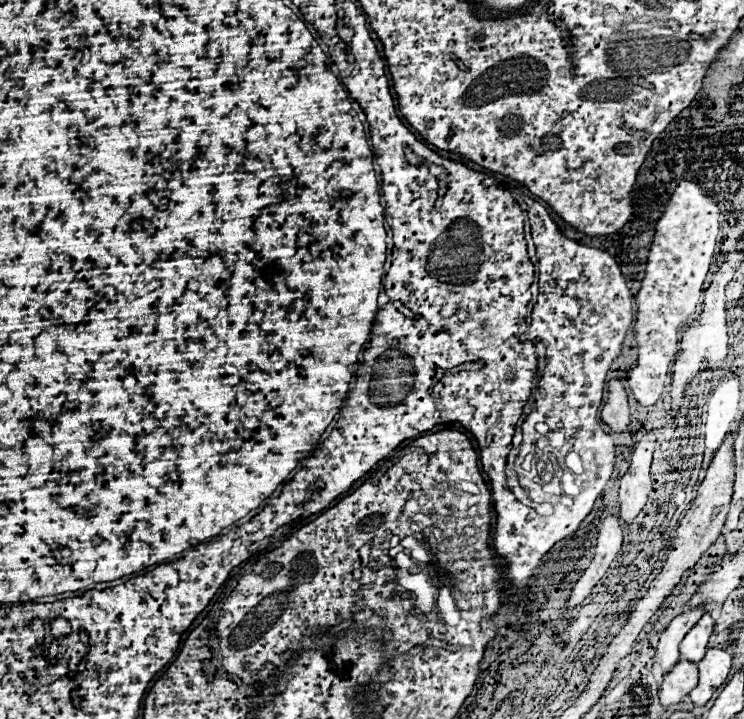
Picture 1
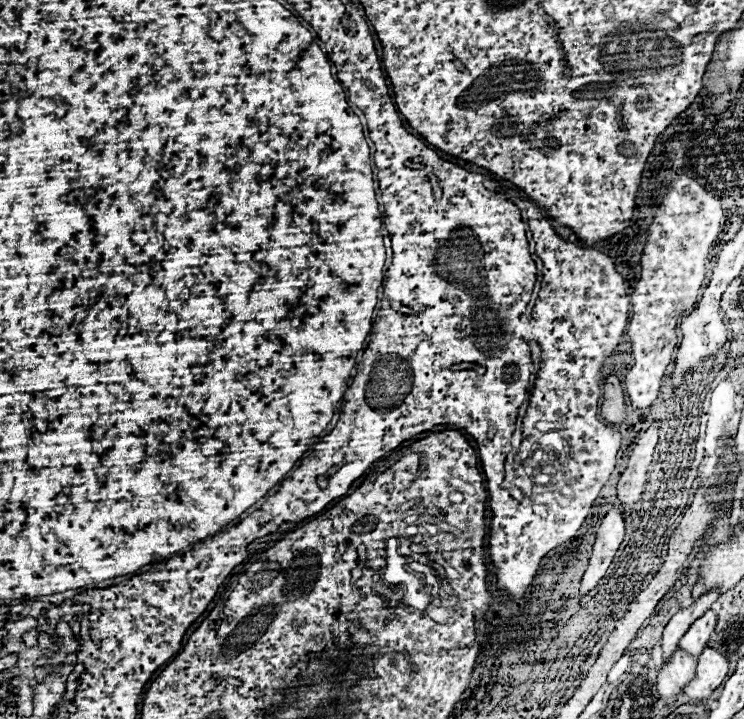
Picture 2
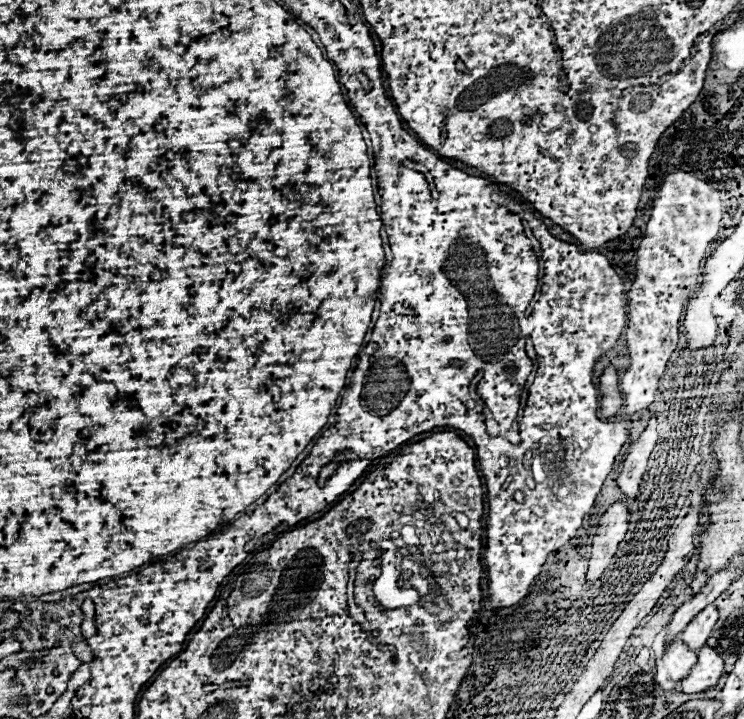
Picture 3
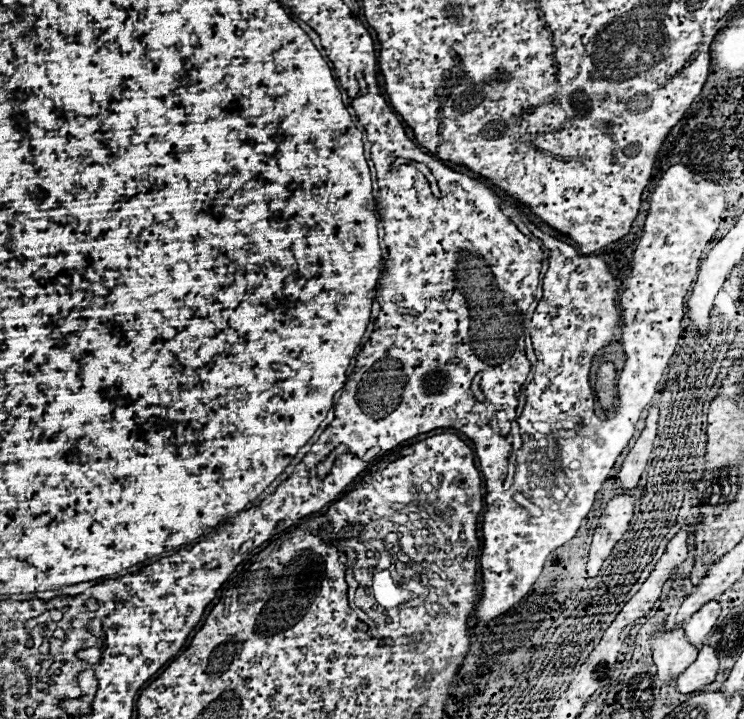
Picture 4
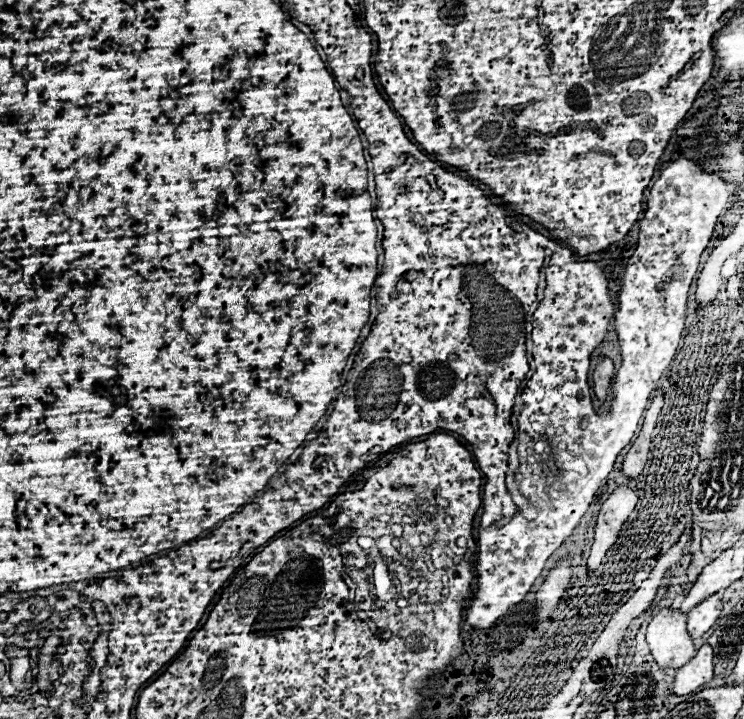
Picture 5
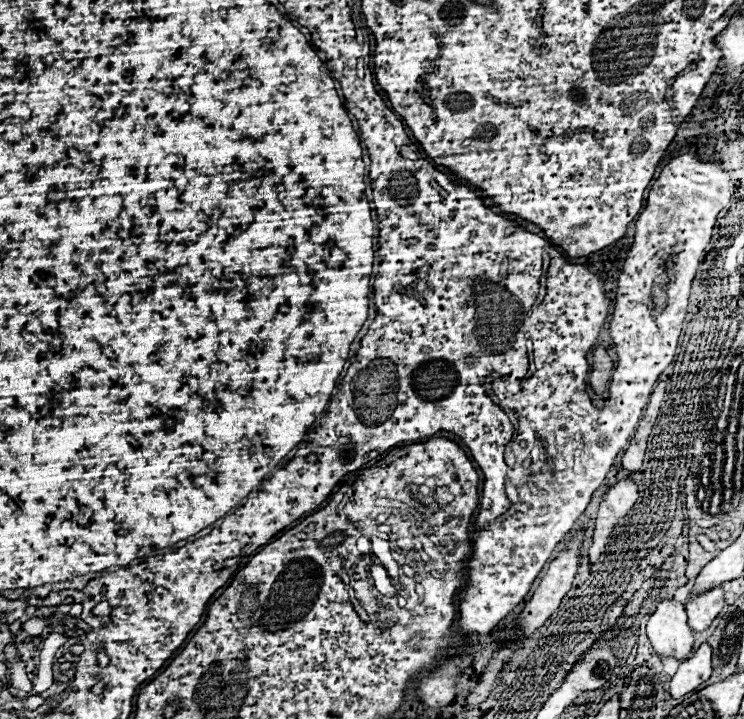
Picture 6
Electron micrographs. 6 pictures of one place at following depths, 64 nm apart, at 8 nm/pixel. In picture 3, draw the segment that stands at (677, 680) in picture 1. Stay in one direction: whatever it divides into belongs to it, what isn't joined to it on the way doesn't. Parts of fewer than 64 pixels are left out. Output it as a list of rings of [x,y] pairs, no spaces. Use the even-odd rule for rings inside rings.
[[[676,636],[666,648],[662,658],[656,660],[656,682],[662,690],[678,690],[680,680],[696,664],[696,652],[690,652],[680,636]]]

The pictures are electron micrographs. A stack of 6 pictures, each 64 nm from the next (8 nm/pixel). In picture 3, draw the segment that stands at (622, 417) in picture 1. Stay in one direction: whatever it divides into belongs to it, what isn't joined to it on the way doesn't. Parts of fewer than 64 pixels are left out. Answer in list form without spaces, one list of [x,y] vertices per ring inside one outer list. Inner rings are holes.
[[[612,366],[604,368],[602,376],[600,376],[600,384],[598,384],[598,390],[600,390],[600,412],[606,416],[606,418],[612,418],[618,414],[618,410],[622,408],[624,400],[622,400],[622,394],[620,394],[620,388],[618,388],[618,374]]]

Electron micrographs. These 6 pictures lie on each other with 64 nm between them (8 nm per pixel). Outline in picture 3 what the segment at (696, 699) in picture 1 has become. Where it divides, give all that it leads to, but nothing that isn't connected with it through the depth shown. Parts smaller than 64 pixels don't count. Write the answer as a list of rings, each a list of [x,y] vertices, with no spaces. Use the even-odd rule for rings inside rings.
[[[704,646],[698,652],[698,662],[688,672],[688,676],[682,678],[682,682],[680,682],[682,692],[696,694],[696,692],[708,690],[710,686],[714,686],[718,682],[718,678],[722,676],[722,670],[724,670],[722,658],[710,646]]]

